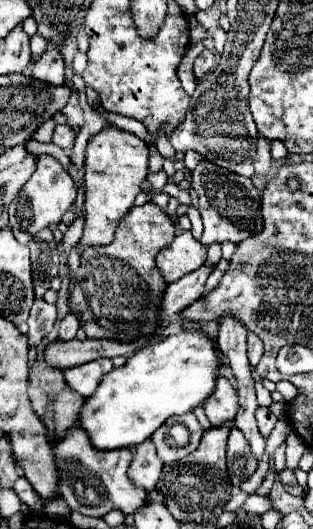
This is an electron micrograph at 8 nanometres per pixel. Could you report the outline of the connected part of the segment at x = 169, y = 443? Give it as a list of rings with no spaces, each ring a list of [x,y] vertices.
[[[186,412],[180,416],[172,416],[152,434],[150,440],[156,444],[158,456],[166,464],[172,464],[192,454],[198,448],[202,434],[204,430],[196,416],[192,412]]]

